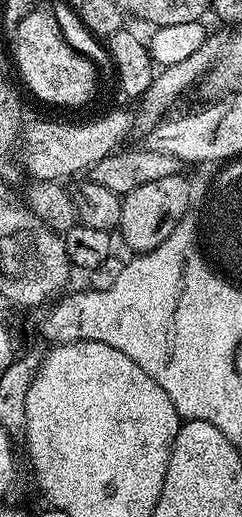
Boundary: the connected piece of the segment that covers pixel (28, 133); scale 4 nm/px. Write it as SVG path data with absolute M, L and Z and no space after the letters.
M116 108L97 120L88 120L85 124L63 124L60 120L36 120L32 125L25 127L22 132L22 168L36 180L54 180L57 182L67 181L67 176L79 177L87 173L88 169L94 166L94 162L102 162L110 153L117 151L120 144L128 135L134 132L133 113L123 112Z

